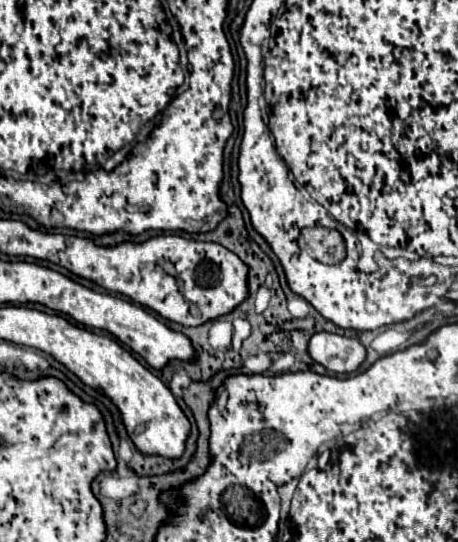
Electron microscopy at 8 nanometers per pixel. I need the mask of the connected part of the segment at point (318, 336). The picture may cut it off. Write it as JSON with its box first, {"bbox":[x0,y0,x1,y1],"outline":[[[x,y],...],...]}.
{"bbox":[308,333,366,373],"outline":[[[314,333],[308,341],[308,355],[334,373],[352,373],[366,357],[366,349],[358,339],[336,333]]]}

